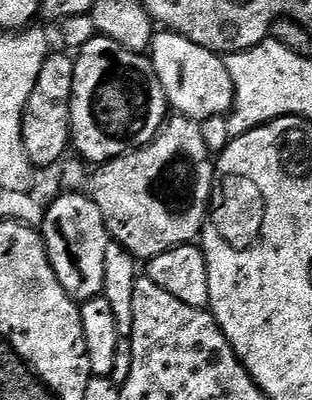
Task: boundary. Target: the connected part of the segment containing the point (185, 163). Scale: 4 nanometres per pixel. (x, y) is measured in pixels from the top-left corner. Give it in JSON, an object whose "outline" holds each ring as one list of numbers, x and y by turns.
{"outline":[[174,115,167,120,160,132,152,139,152,143,143,145,141,149,131,149,123,157,117,157,111,161,101,162,98,169,92,173,92,185,94,181,94,190,92,196,96,207,100,207,100,215,104,215,106,230,110,232,111,238,117,244,122,245,128,250,135,259,149,259,160,255,164,251,174,249,178,245,188,245,199,240,203,225,206,224,206,214,210,212,210,194,214,192,214,170,216,168,215,158,212,156,208,143,204,143,204,135,199,122,190,120,189,117]]}

